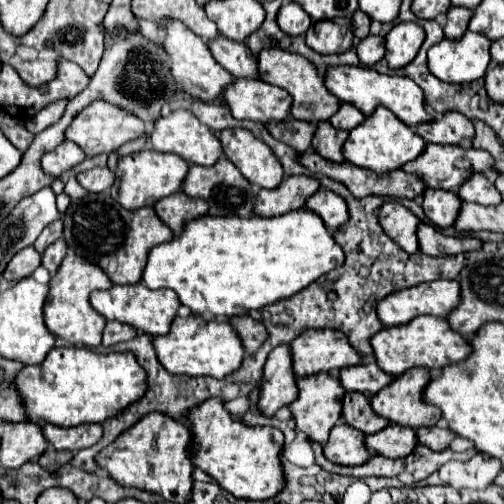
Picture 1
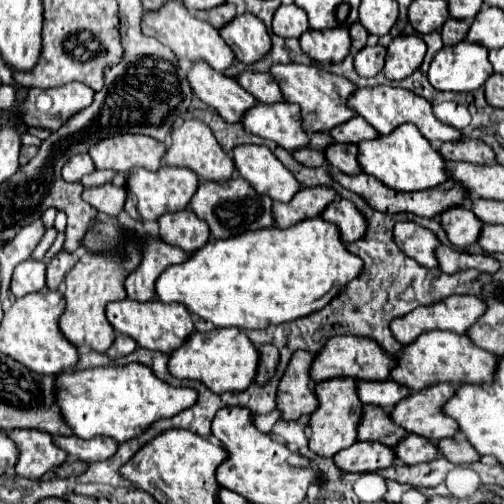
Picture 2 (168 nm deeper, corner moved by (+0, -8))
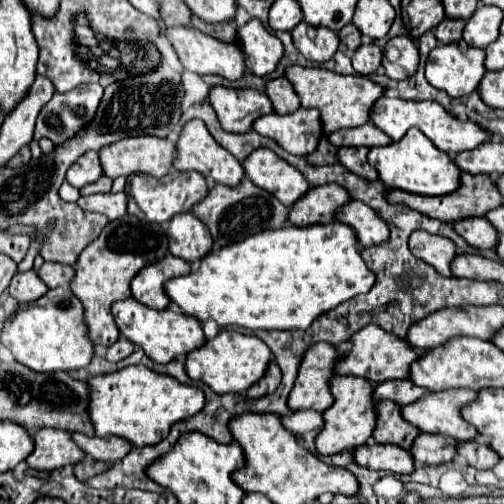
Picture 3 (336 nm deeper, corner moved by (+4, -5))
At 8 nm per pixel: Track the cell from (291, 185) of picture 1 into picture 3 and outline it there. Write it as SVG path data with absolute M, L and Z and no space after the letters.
M324 185L310 189L300 201L290 209L288 221L296 227L308 227L318 223L336 221L336 211L350 201L350 195L342 185Z

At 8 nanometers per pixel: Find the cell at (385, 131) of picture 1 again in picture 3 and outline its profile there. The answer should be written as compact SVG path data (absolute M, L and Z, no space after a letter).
M410 129L400 141L384 145L384 147L372 147L368 153L368 163L378 171L380 181L390 189L400 189L416 195L448 195L454 193L460 187L460 167L440 149L424 137L418 129Z

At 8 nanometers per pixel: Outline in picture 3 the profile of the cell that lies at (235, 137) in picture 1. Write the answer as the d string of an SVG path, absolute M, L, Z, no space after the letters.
M256 149L242 165L252 183L268 189L268 193L276 195L288 209L310 189L306 177L272 149Z

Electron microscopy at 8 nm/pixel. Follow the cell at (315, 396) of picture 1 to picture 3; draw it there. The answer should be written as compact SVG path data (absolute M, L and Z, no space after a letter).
M336 375L332 381L332 395L334 395L334 405L324 411L324 429L316 437L316 449L320 455L336 455L352 447L364 445L376 425L376 401L374 401L374 385L366 381L364 377L344 377Z

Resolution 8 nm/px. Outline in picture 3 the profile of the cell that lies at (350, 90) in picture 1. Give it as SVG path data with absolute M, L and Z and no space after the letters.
M382 97L374 105L370 121L376 127L380 127L394 141L404 137L404 133L410 127L418 127L440 151L444 151L444 153L448 153L452 157L462 153L462 151L472 151L478 145L490 141L490 137L492 137L492 133L482 129L478 123L474 123L470 119L468 121L460 121L458 117L452 117L442 105L436 105L434 101L406 101L406 99L388 99L388 97Z

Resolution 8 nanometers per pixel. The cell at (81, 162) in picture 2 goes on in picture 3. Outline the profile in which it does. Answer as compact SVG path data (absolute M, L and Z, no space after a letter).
M88 151L84 153L66 173L66 181L74 187L84 187L88 183L96 183L100 177L102 177L102 165L100 165L100 159L98 159L98 153L96 151Z

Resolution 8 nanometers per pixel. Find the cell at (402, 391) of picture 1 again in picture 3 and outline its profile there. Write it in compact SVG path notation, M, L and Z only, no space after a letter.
M450 389L434 391L420 401L402 407L406 421L416 425L424 433L438 433L454 437L456 441L472 441L478 431L462 419L462 405L472 403L478 397L472 389Z

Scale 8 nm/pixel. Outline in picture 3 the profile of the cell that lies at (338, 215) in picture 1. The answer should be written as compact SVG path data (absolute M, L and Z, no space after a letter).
M360 201L346 203L338 213L336 219L340 223L350 225L356 231L360 247L372 247L380 245L388 239L388 225L384 219L380 219L378 213L374 213L368 205Z

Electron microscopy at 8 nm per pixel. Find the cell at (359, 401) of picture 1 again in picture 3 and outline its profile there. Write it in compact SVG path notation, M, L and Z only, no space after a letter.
M380 401L376 409L378 409L378 423L374 429L376 443L392 443L400 445L402 449L410 449L414 439L420 435L420 429L404 421L402 407L392 401Z

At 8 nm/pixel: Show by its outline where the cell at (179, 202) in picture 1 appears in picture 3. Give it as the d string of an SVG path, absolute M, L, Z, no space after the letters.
M180 213L168 223L170 253L188 263L200 261L212 249L208 227L192 213Z

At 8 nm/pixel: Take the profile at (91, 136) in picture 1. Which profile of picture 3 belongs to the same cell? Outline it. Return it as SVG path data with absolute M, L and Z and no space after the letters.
M128 137L100 149L104 175L116 179L134 173L152 175L156 179L168 175L176 155L176 145L160 137Z

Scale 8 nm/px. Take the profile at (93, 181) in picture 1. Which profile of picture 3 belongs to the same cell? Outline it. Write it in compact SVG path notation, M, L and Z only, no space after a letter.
M98 193L98 195L80 197L78 205L84 211L102 213L110 221L114 221L114 219L120 219L122 215L126 215L128 199L126 199L126 193Z

